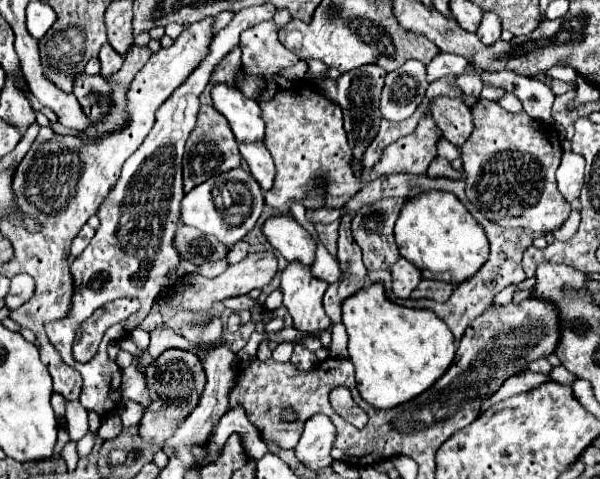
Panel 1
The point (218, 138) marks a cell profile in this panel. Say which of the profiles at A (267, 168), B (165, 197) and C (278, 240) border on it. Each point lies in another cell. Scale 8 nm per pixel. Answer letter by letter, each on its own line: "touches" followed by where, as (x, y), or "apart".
A: touches (239, 150)
B: touches (185, 146)
C: apart

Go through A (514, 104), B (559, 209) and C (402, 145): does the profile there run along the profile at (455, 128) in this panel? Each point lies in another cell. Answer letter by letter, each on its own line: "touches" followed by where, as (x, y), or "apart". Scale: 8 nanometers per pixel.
A: apart
B: touches (472, 129)
C: touches (436, 124)

